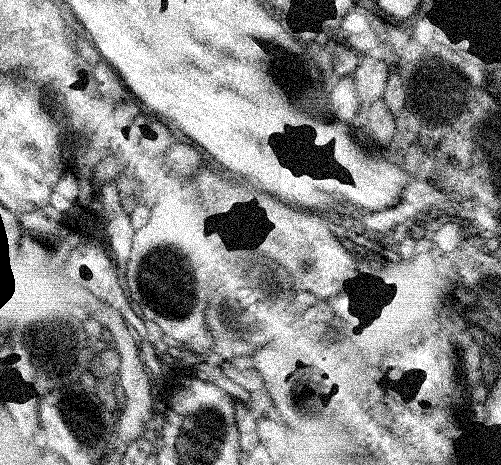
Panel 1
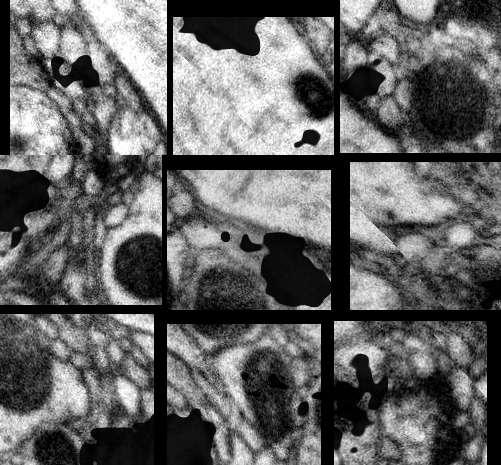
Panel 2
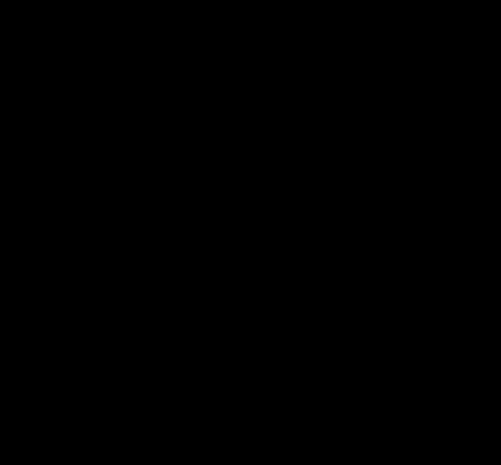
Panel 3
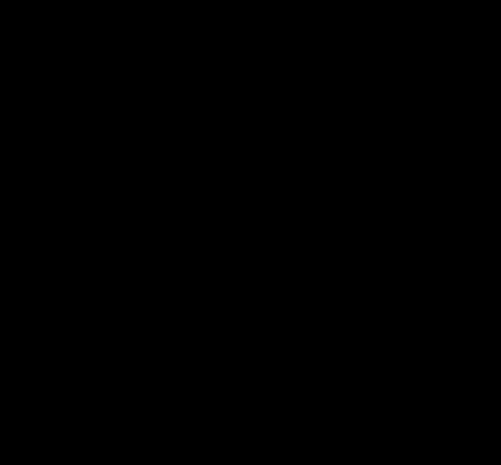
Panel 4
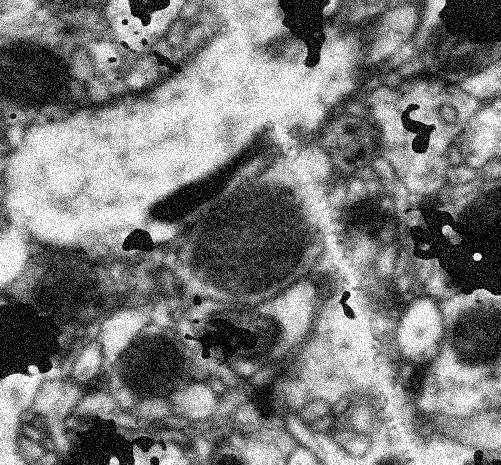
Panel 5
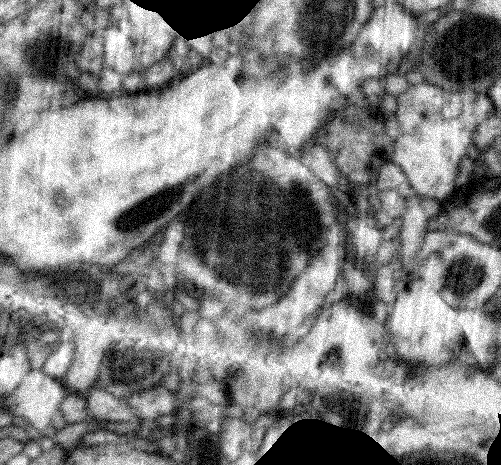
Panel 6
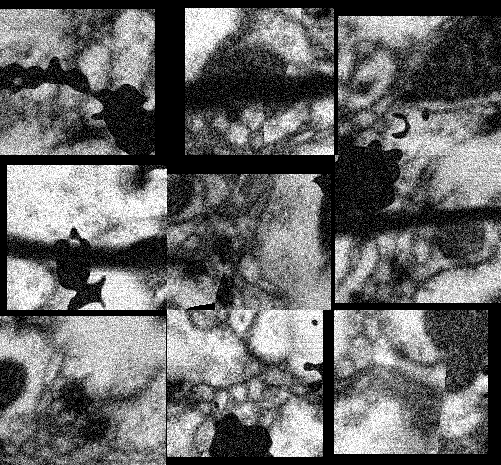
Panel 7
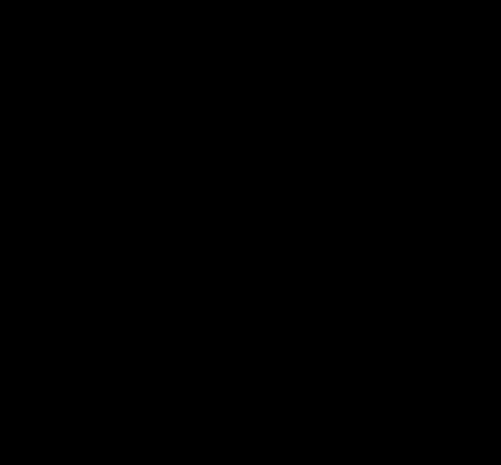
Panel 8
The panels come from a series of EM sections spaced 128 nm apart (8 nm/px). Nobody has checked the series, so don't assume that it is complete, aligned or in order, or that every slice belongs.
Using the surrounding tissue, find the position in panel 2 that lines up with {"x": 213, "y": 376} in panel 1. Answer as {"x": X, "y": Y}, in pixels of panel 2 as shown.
{"x": 200, "y": 391}

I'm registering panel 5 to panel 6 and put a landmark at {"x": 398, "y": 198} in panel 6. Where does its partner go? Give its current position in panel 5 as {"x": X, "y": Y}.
{"x": 385, "y": 185}

